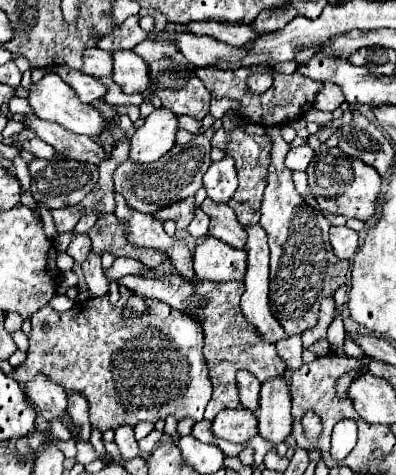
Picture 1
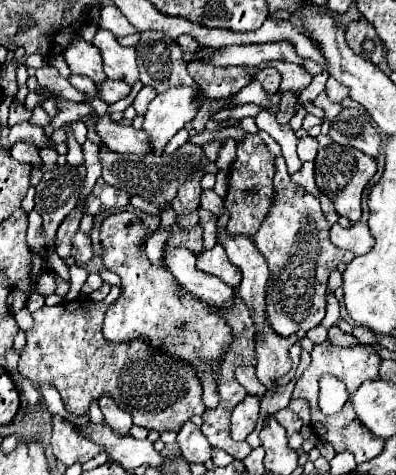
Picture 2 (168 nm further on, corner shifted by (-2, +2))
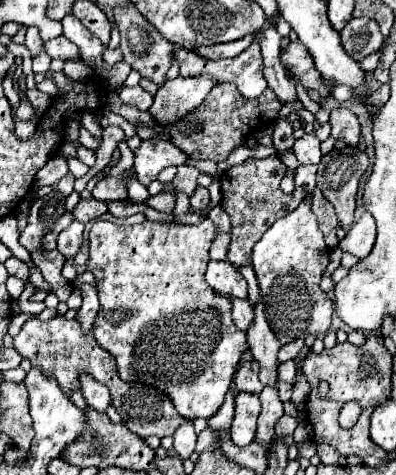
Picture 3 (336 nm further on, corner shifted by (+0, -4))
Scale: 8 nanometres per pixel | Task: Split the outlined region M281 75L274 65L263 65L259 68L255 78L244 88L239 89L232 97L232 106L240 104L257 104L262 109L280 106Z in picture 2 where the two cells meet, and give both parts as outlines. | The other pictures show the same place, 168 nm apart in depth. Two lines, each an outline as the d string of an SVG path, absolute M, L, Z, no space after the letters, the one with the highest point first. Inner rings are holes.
M263 65L258 69L255 78L263 85L265 93L274 94L280 91L282 77L274 65Z
M254 78L249 81L244 88L239 89L232 97L232 106L240 106L240 104L257 104L262 109L273 108L273 106L280 106L281 93L280 91L274 94L264 92L263 85L258 79Z

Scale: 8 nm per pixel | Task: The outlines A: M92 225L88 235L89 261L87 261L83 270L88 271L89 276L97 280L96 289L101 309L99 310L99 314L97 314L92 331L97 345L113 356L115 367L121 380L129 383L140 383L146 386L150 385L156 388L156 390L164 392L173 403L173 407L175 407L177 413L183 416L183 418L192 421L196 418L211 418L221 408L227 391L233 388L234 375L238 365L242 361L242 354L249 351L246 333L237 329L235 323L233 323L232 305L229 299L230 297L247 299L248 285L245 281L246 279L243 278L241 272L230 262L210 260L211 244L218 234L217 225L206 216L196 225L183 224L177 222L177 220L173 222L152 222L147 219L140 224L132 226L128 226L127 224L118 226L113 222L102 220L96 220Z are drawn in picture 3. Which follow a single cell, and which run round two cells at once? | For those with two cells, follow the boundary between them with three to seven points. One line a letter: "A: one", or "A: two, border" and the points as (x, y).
A: two, border (210, 260), (205, 269), (205, 281), (218, 294), (228, 298)

